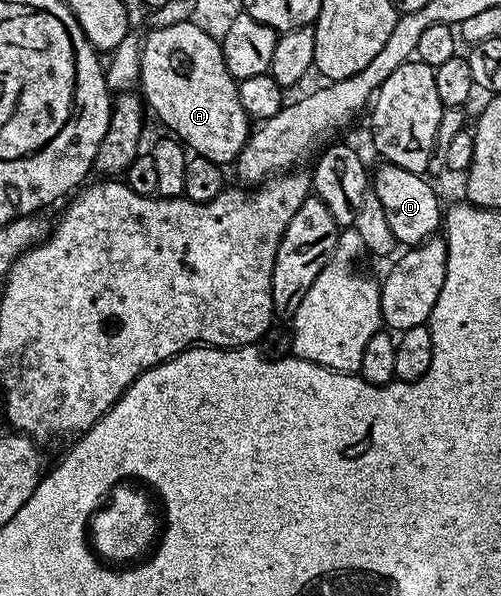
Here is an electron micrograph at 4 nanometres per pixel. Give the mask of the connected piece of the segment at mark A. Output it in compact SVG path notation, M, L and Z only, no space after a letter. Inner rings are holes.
M190 19L176 25L153 27L149 32L149 36L143 37L138 88L151 115L153 112L172 131L169 133L179 137L195 155L210 158L210 162L221 166L231 165L236 155L246 146L250 135L250 121L246 110L242 110L242 102L236 89L238 81L226 66L220 41L200 30Z

